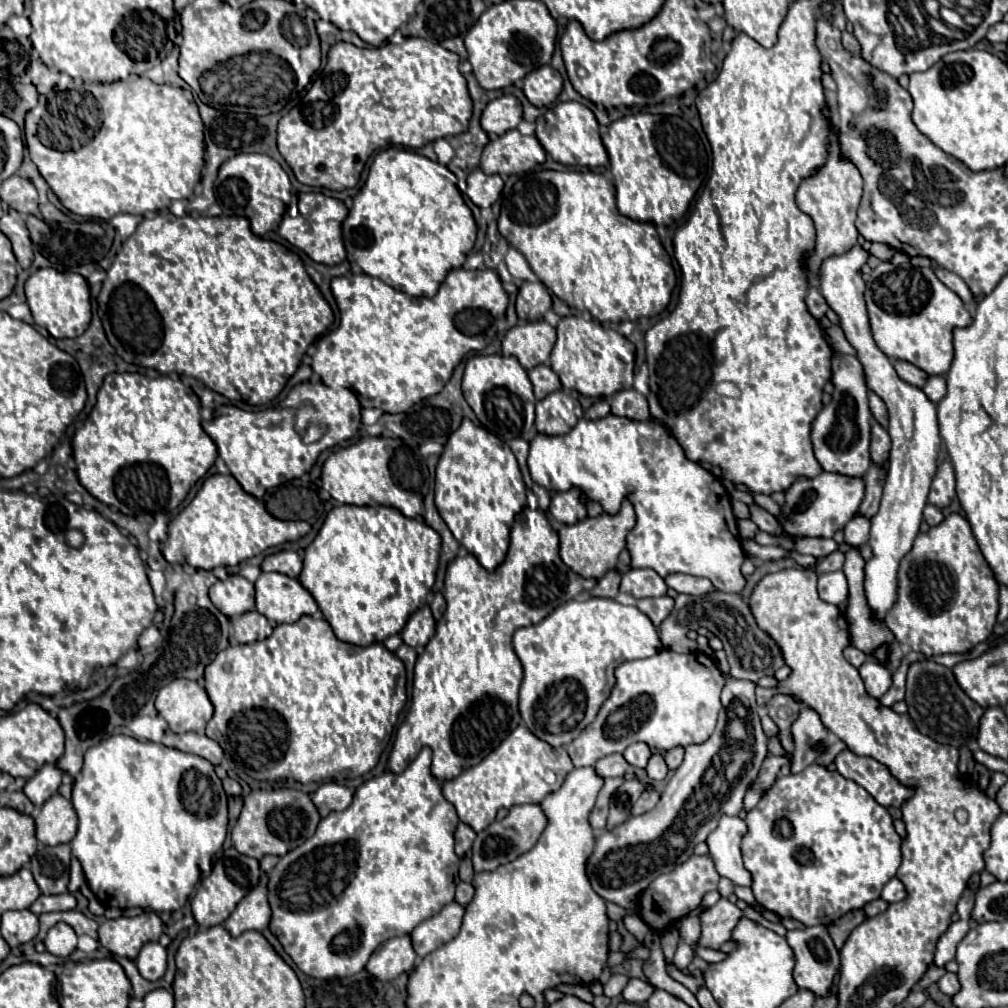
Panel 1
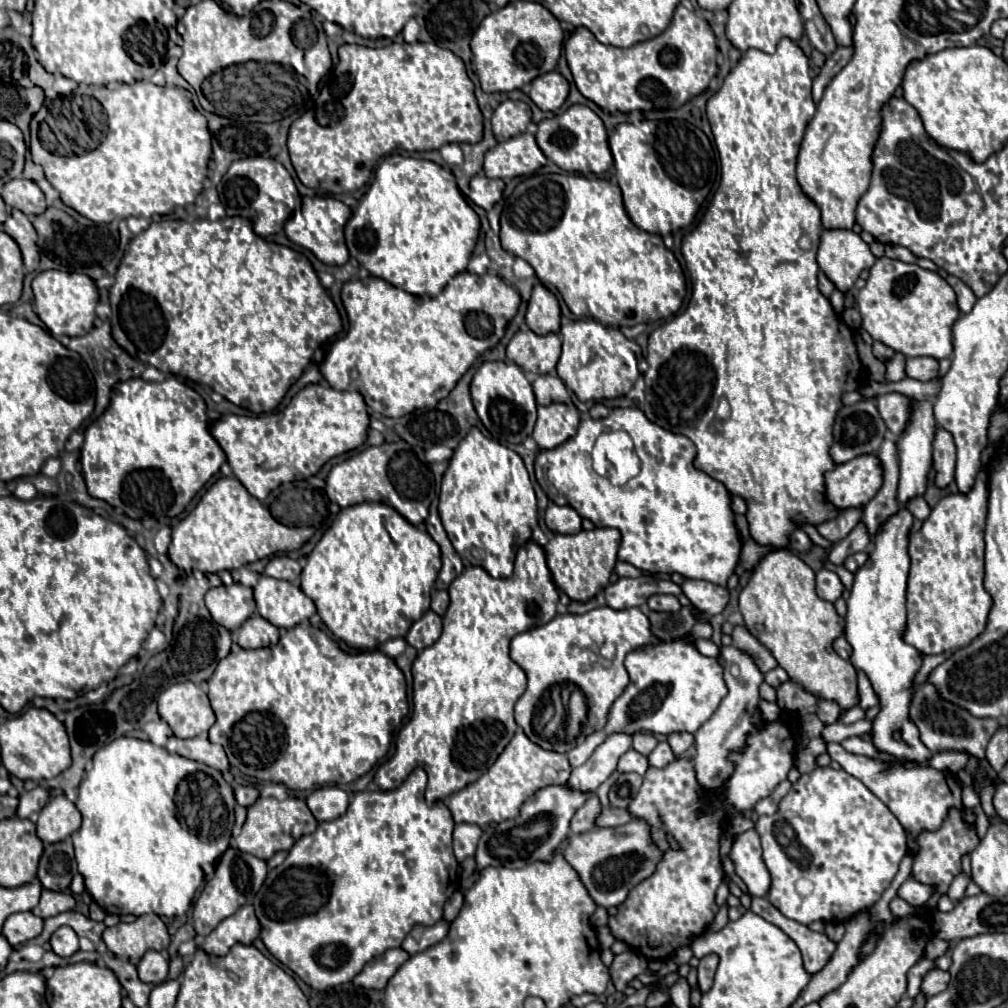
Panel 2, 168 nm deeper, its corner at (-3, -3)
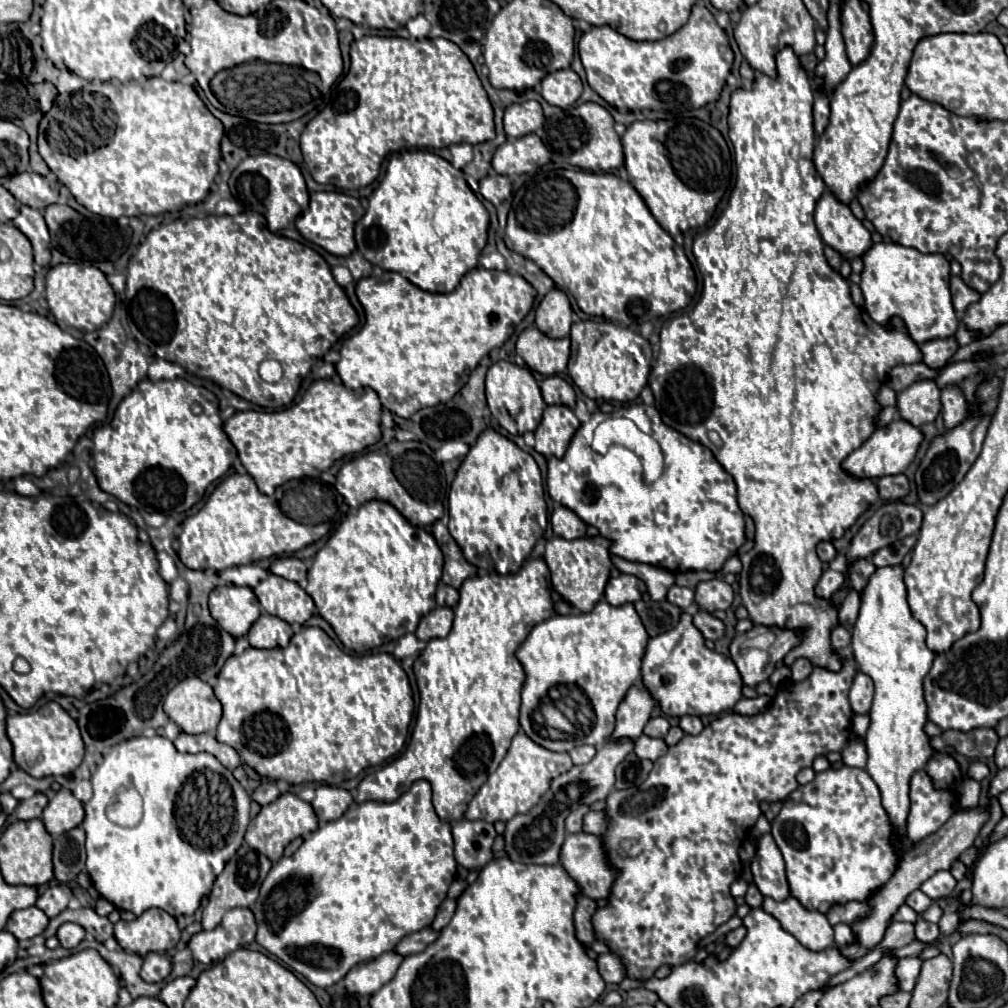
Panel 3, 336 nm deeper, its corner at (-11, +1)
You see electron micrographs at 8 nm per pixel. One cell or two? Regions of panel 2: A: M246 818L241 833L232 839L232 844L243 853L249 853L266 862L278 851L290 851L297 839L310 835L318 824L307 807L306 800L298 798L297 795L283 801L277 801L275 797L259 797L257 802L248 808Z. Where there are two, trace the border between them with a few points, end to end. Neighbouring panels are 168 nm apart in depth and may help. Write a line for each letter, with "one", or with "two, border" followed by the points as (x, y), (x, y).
A: one

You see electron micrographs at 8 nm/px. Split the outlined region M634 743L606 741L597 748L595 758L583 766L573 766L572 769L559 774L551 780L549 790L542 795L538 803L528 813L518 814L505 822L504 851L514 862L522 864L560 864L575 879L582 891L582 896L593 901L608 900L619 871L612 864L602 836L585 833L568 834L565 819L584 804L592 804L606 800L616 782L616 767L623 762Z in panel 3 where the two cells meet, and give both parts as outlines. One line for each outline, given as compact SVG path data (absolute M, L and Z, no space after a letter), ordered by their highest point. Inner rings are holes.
M626 740L617 743L606 741L605 745L597 748L595 758L590 763L573 766L553 778L549 790L528 813L515 815L505 822L505 833L502 835L506 856L522 864L560 864L560 848L568 835L565 819L579 806L606 800L610 791L614 790L616 767L633 749L634 743Z
M583 830L580 833L568 834L564 839L563 847L560 848L560 866L563 866L571 878L579 884L582 896L593 901L608 900L615 880L619 878L619 871L609 858L602 836L588 834Z

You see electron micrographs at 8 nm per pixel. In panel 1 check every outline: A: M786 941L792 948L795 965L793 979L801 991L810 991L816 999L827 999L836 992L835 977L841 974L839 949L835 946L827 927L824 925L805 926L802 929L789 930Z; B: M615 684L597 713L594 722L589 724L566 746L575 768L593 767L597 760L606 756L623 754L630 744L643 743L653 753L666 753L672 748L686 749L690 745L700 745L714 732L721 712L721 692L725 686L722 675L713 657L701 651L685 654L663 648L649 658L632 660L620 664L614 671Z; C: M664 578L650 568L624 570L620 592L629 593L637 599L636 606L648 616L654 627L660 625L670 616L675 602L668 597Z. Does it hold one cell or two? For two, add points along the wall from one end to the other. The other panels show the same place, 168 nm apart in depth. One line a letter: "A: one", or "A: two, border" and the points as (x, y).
A: one
B: one
C: two, border (665, 595), (639, 597), (637, 599)

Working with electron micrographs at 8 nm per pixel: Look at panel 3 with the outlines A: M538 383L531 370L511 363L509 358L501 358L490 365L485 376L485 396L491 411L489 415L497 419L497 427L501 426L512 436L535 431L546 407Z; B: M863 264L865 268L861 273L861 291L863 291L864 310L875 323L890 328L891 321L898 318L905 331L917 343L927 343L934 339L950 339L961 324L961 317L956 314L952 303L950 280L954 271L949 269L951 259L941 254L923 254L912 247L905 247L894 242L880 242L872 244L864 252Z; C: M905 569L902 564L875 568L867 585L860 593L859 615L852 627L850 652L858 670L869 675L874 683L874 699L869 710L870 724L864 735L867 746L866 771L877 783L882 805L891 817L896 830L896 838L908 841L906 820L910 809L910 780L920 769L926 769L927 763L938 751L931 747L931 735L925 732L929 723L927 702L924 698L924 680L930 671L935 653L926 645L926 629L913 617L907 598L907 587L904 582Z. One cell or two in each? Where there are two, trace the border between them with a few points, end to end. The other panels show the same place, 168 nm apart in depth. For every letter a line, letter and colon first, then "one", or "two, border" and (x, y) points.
A: one
B: one
C: one

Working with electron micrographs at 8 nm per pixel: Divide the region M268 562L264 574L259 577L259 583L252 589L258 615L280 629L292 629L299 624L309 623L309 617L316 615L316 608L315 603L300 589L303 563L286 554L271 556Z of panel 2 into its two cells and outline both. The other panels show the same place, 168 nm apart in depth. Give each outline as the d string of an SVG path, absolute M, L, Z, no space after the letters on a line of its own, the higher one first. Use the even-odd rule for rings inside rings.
M280 554L271 556L268 562L264 572L266 576L300 586L300 575L303 566L301 561L292 559L286 554Z
M265 574L260 575L258 582L252 589L257 607L256 612L268 623L272 623L280 629L292 629L299 624L309 623L311 615L315 617L315 603L308 599L307 595L301 591L300 586L292 585L288 581L275 579Z

